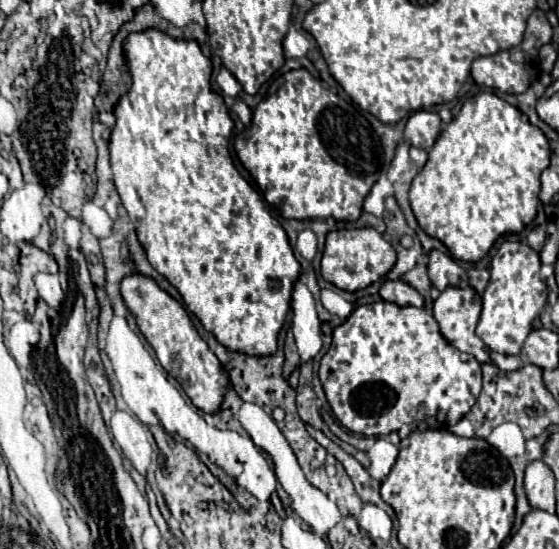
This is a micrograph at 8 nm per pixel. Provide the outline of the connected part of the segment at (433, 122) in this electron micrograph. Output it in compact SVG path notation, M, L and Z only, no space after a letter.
M417 111L405 125L405 141L413 147L429 151L441 131L441 119L433 111Z

